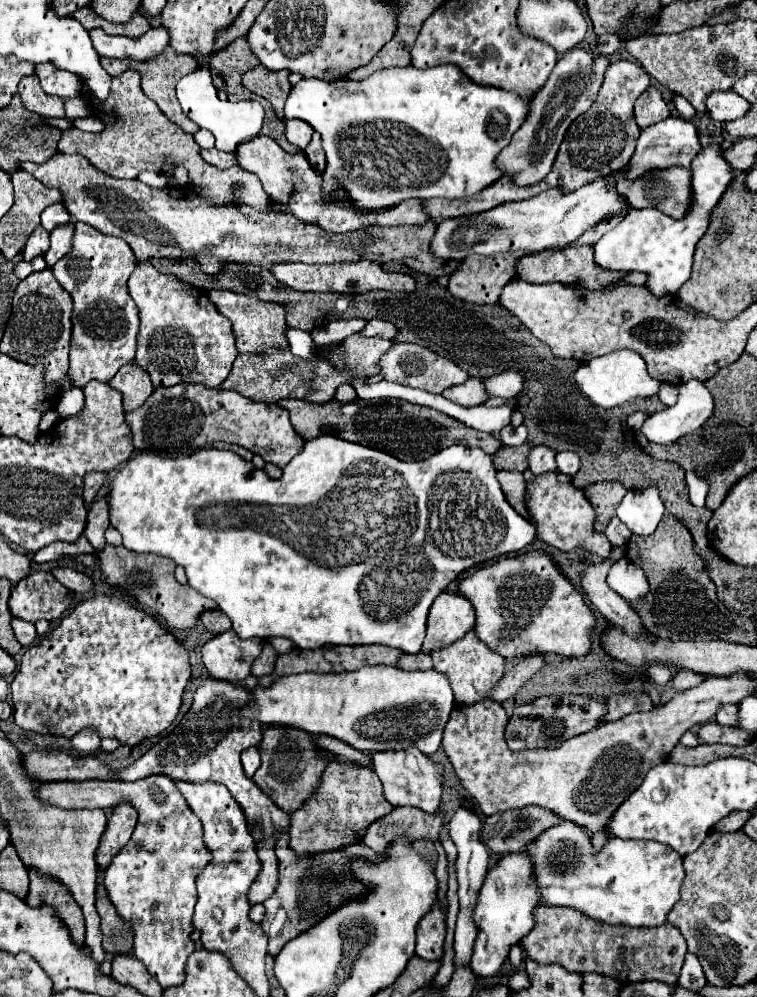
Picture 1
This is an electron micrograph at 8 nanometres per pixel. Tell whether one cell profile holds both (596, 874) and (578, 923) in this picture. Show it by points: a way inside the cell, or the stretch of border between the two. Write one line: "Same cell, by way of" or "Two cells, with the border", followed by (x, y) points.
Two cells, with the border (540, 904), (573, 908), (576, 909), (576, 912), (584, 913), (594, 920), (603, 921), (603, 923), (609, 925), (656, 927), (663, 924)

